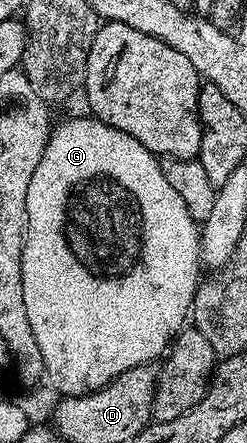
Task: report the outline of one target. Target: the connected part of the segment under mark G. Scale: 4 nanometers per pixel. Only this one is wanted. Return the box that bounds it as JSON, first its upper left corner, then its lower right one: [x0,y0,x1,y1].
[22,115,200,397]

